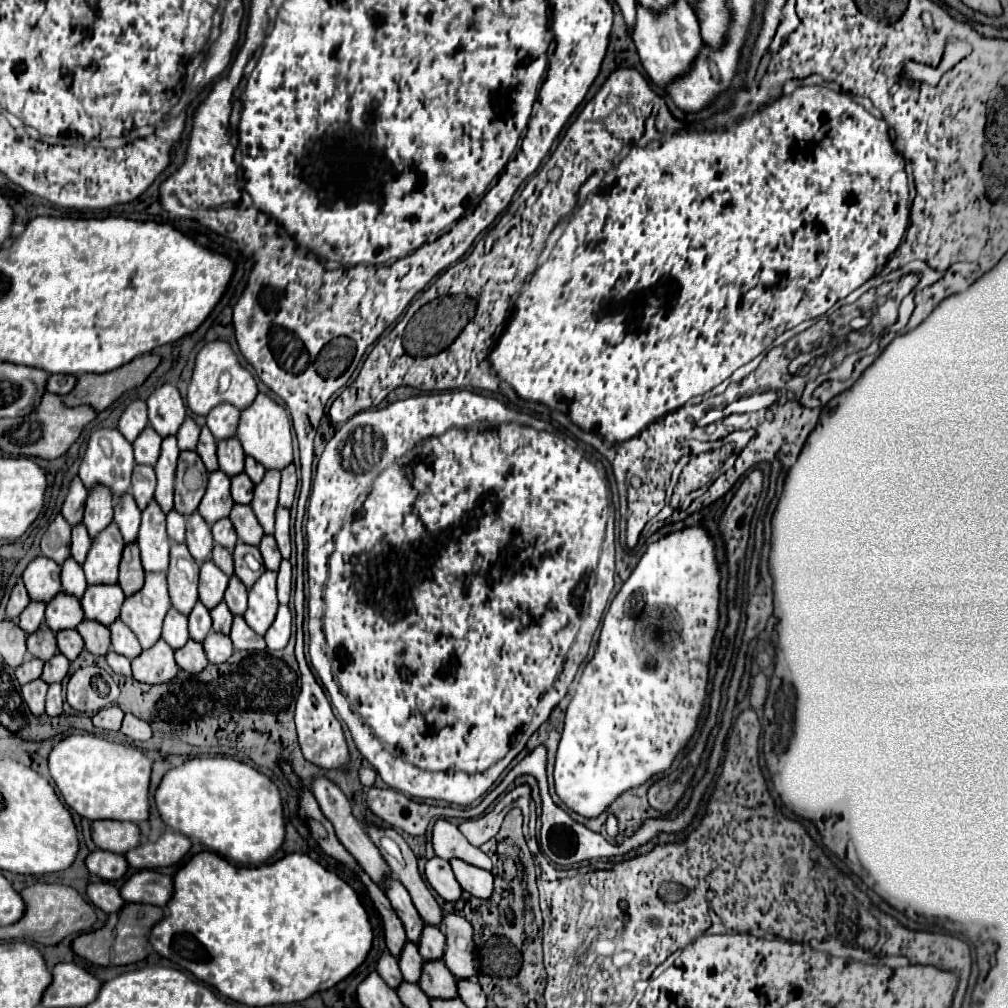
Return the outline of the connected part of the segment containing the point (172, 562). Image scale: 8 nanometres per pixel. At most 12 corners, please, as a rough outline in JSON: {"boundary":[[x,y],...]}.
{"boundary":[[173,543],[167,585],[173,607],[189,615],[197,601],[199,565]]}

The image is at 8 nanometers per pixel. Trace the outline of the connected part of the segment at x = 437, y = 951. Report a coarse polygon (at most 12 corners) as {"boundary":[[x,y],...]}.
{"boundary":[[425,923],[417,941],[423,959],[441,959],[445,935],[437,925]]}

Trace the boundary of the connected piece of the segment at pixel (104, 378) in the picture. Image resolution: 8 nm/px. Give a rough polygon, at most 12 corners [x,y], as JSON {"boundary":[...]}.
{"boundary":[[141,355],[109,373],[77,377],[63,405],[107,409],[159,365]]}

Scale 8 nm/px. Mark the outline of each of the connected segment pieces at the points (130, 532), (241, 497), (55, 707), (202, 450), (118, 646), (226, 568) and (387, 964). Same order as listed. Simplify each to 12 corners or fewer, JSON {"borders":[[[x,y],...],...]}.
{"borders":[[[131,493],[115,505],[113,521],[127,543],[137,541],[141,511]],[[245,473],[231,479],[235,503],[251,503],[253,481]],[[61,683],[49,685],[45,713],[63,713]],[[201,427],[195,451],[207,471],[215,471],[217,441],[207,427]],[[123,621],[111,627],[111,647],[129,659],[141,645]],[[213,547],[213,563],[225,573],[233,575],[231,551]],[[389,953],[377,959],[377,973],[389,987],[403,981],[397,959]]]}

